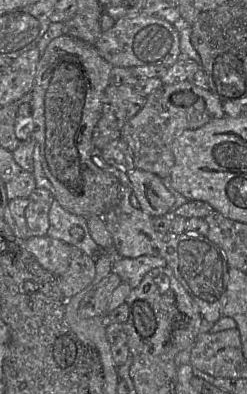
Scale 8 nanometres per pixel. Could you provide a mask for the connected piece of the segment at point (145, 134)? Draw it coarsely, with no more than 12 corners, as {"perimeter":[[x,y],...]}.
{"perimeter":[[186,80],[163,84],[121,129],[130,168],[168,178],[174,139],[223,116]]}

